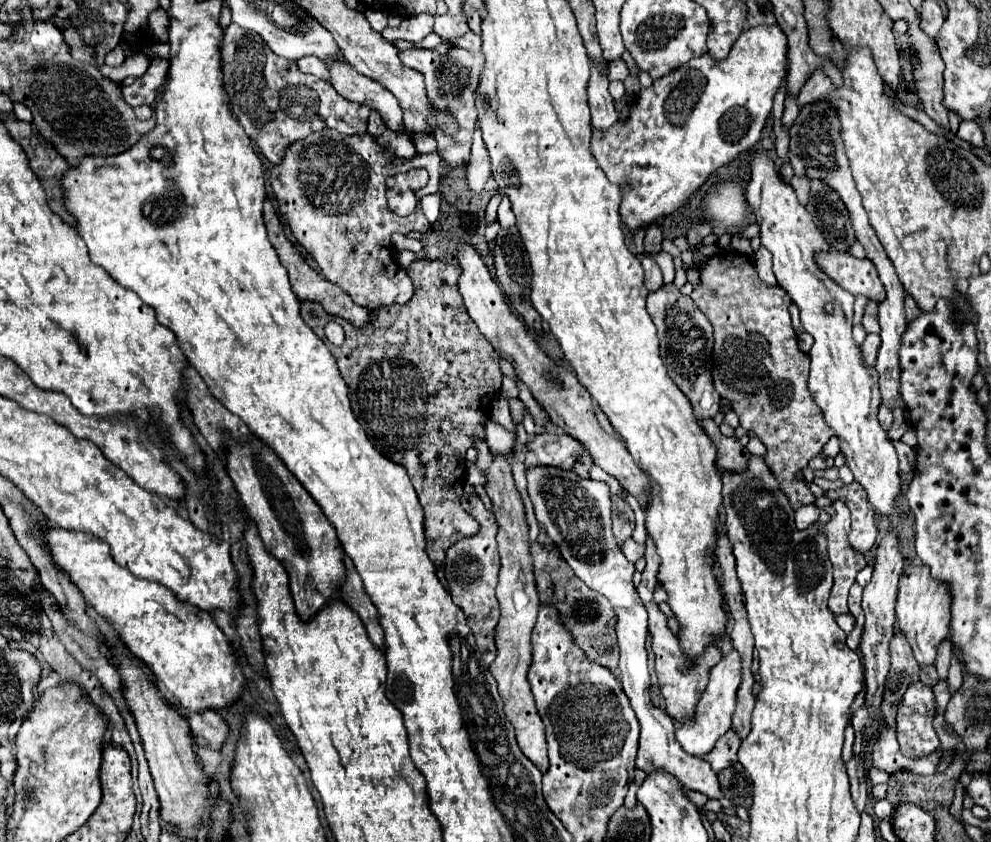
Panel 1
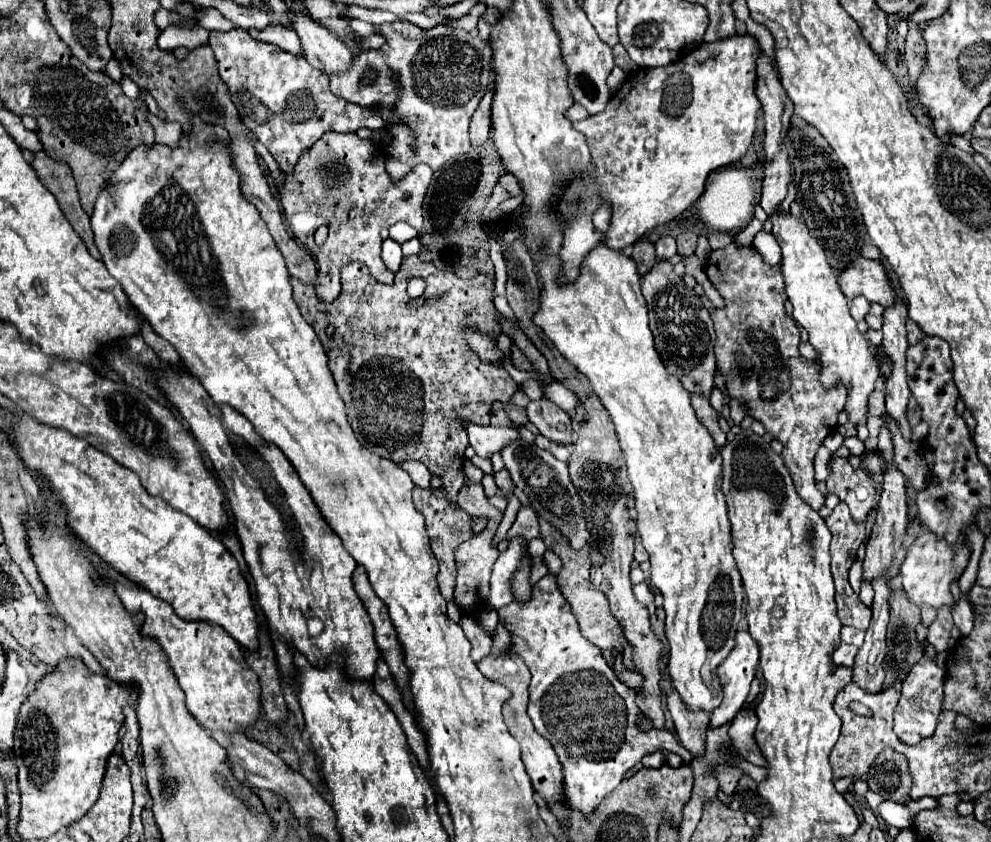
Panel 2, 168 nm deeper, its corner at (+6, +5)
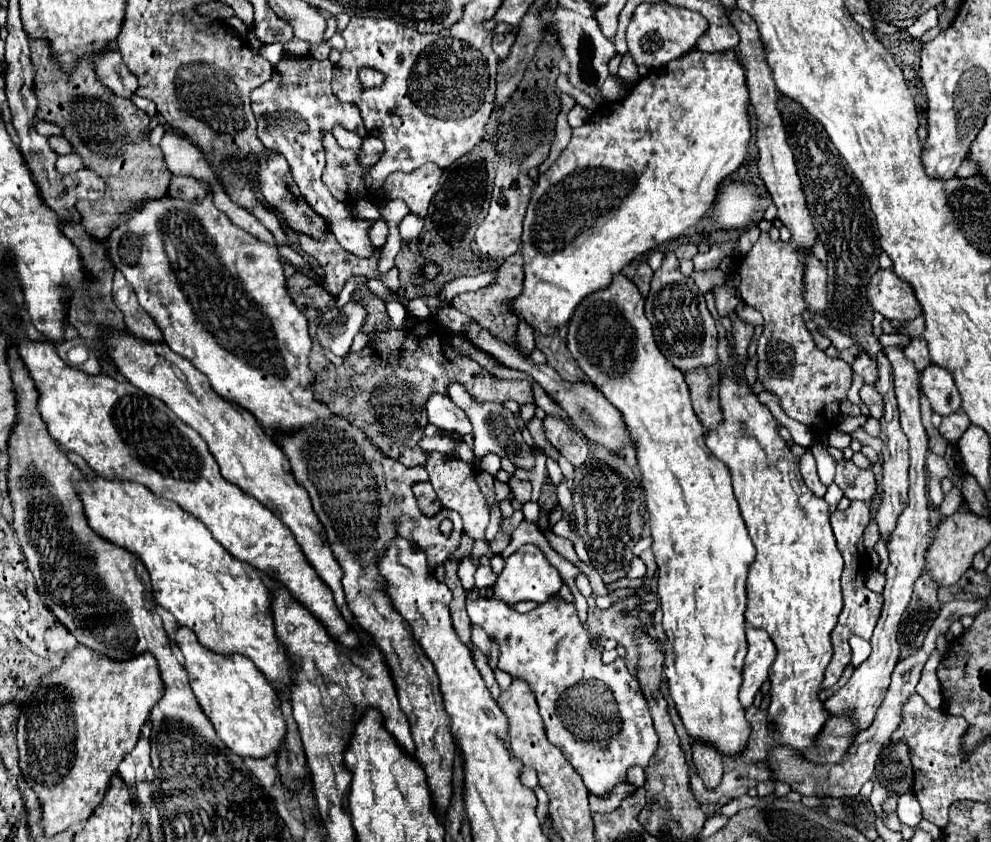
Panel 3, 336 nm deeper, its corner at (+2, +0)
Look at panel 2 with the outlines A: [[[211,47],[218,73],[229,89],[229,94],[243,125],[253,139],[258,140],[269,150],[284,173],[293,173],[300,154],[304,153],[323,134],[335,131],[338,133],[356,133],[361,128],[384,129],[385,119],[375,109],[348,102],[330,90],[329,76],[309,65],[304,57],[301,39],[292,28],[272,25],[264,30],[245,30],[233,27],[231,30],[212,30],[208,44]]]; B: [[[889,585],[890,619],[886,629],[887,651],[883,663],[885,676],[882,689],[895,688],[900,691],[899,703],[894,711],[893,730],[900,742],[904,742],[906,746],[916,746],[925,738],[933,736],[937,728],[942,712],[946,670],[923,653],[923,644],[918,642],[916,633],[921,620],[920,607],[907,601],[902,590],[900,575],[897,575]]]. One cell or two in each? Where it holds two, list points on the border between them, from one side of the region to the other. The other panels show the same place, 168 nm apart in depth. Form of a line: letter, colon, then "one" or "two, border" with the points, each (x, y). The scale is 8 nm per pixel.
A: two, border (248, 31), (251, 36), (269, 41), (289, 53), (303, 55)
B: two, border (924, 655), (910, 668), (902, 680), (899, 690)

